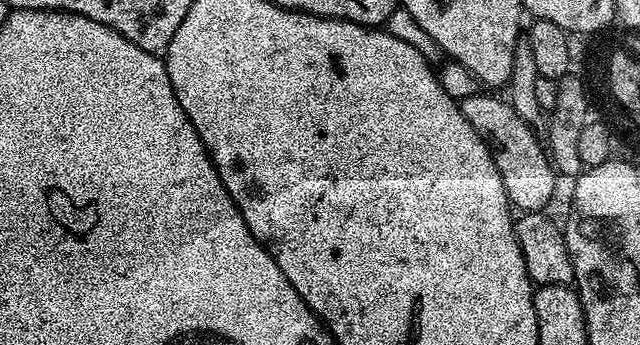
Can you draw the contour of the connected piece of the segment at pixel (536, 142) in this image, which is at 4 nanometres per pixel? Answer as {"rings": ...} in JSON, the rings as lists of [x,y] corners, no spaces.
{"rings":[[[485,90],[471,94],[471,98],[460,100],[461,113],[471,126],[485,140],[491,151],[493,161],[499,170],[499,178],[503,178],[503,186],[509,195],[509,203],[518,213],[545,212],[557,192],[559,173],[553,167],[546,145],[536,136],[534,125],[523,122],[519,114],[515,114],[508,99],[497,97]]]}

